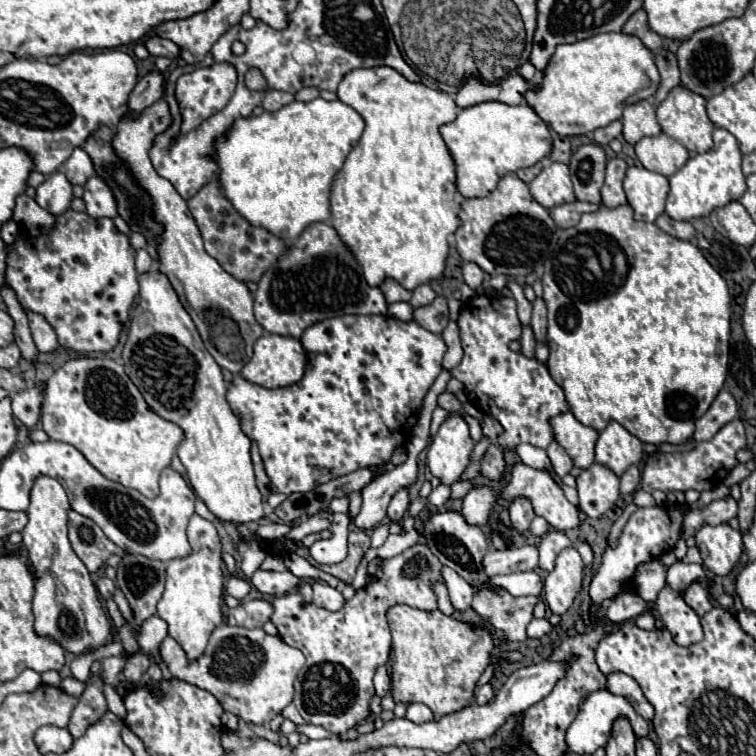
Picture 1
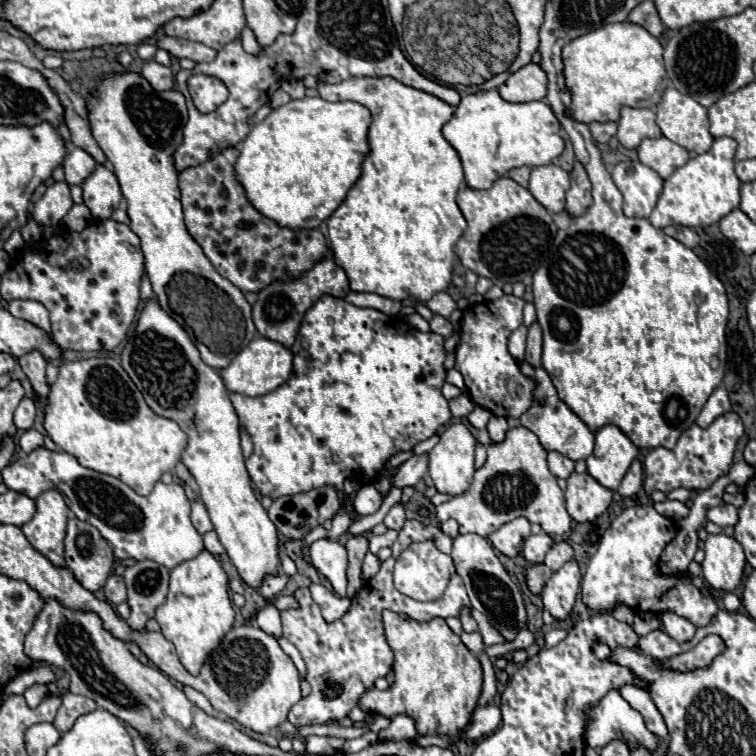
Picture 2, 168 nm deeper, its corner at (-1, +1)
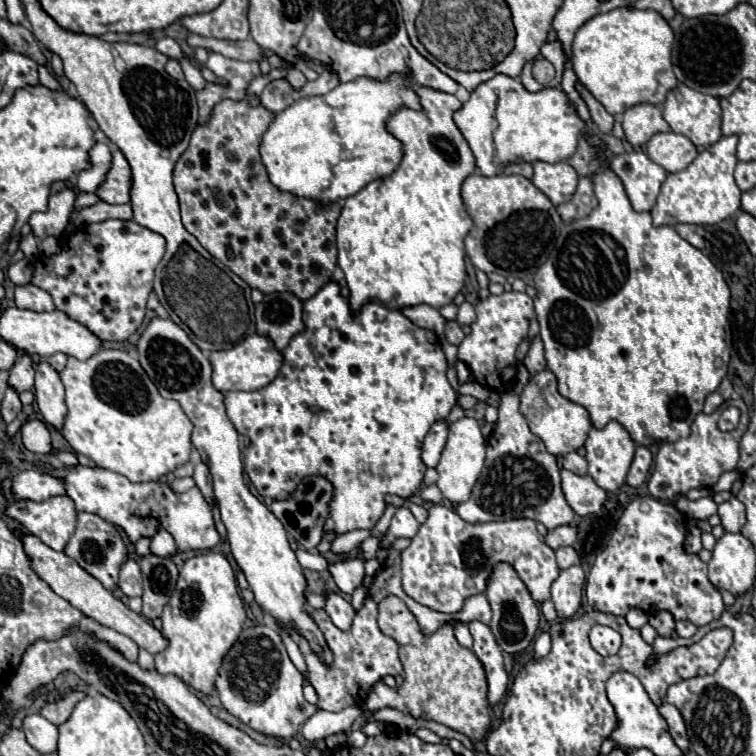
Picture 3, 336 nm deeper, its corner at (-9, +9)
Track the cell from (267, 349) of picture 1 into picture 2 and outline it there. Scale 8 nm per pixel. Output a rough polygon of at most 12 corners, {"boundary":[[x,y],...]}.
{"boundary":[[256,336],[220,370],[228,392],[262,396],[284,384],[292,352]]}

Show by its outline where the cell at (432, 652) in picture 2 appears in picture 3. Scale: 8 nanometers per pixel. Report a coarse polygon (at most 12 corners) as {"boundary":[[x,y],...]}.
{"boundary":[[398,596],[378,626],[400,646],[404,684],[374,684],[368,712],[396,708],[482,740],[478,656],[444,624],[424,634]]}

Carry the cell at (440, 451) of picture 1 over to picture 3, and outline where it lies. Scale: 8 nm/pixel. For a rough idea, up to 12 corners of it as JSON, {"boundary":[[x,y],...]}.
{"boundary":[[460,418],[436,466],[452,504],[468,500],[486,456],[474,418]]}

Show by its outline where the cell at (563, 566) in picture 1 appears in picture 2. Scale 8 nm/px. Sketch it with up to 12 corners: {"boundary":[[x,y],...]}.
{"boundary":[[572,560],[546,582],[544,610],[564,620],[580,590],[580,568]]}

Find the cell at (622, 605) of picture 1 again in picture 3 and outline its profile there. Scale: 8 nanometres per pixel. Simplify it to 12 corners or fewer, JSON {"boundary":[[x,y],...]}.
{"boundary":[[632,608],[626,620],[632,628],[642,628],[648,616]]}

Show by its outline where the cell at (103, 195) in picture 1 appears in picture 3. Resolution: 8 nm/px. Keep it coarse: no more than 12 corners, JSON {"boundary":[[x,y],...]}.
{"boundary":[[120,150],[96,196],[108,204],[130,202],[130,166]]}

